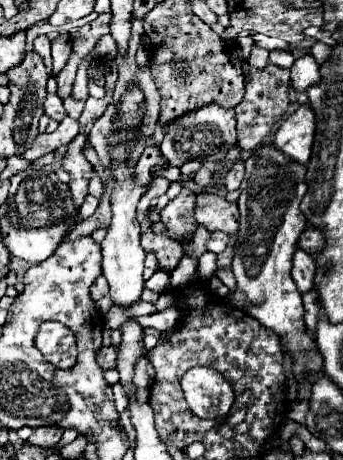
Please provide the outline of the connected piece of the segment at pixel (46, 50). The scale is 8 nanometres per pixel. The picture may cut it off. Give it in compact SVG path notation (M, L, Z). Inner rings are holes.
M38 36L38 38L34 40L34 50L42 56L44 64L46 64L48 70L50 70L50 40L48 40L46 36Z

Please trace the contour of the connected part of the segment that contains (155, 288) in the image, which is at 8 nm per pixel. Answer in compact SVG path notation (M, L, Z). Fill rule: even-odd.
M154 272L148 280L146 280L146 288L150 288L152 292L158 292L158 294L162 294L162 292L166 292L168 288L170 288L170 276L166 274L166 272Z

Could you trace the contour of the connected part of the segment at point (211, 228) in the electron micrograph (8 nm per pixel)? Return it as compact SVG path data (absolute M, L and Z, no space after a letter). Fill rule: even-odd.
M198 192L196 194L196 220L208 232L236 234L238 230L238 204L228 202L220 194Z

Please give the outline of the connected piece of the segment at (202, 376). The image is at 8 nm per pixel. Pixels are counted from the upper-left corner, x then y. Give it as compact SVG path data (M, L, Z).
M194 366L182 376L182 390L188 402L188 408L198 418L220 418L228 414L234 392L230 384L212 368Z

